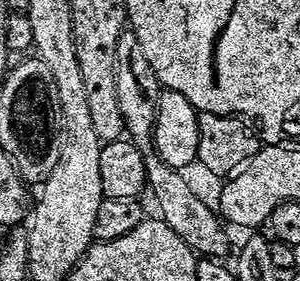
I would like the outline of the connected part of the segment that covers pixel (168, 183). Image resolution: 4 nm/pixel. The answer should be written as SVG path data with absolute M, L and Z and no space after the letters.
M125 29L118 37L118 49L114 53L115 89L118 93L118 109L122 109L122 121L127 138L145 155L144 164L148 174L147 186L152 187L152 195L160 206L159 218L164 220L190 249L200 257L224 257L228 251L228 235L224 232L225 224L218 218L217 212L212 211L192 192L192 187L183 179L181 172L175 167L166 165L159 155L153 153L152 134L156 128L156 106L160 100L162 84L156 78L150 61L146 61L146 53L142 53L142 45L138 45L138 37Z

